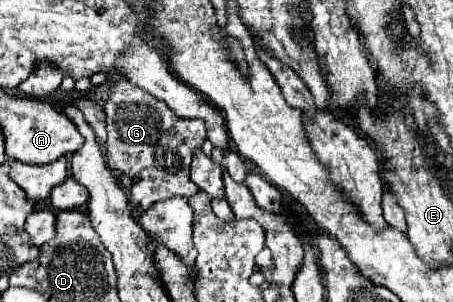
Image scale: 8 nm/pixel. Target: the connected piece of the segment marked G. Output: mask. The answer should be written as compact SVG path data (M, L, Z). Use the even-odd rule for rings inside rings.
M124 78L112 84L110 98L104 104L106 112L106 162L112 170L130 176L130 204L138 210L148 210L158 200L174 196L190 198L198 186L190 180L190 162L206 140L206 124L202 120L176 118L172 110L148 92L132 86Z

